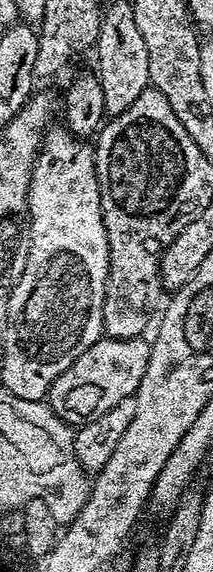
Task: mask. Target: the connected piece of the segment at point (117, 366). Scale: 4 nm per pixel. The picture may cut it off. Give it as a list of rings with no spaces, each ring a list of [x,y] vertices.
[[[102,337],[91,345],[80,357],[69,366],[67,370],[57,378],[51,385],[47,402],[51,410],[55,412],[64,423],[80,425],[95,421],[95,417],[103,417],[107,409],[115,409],[119,401],[132,399],[139,389],[139,381],[143,381],[143,373],[147,373],[147,361],[151,357],[151,343],[148,338],[138,337],[136,339],[111,339]]]

